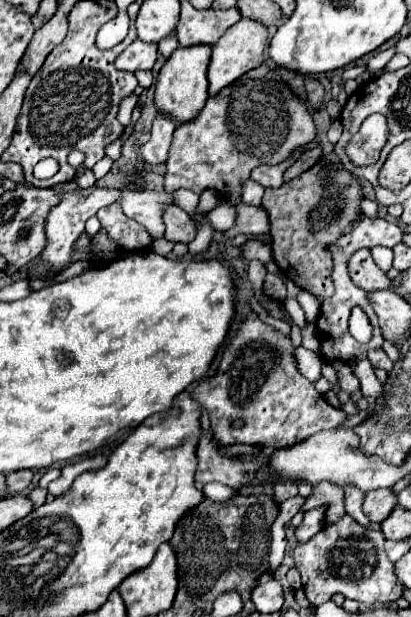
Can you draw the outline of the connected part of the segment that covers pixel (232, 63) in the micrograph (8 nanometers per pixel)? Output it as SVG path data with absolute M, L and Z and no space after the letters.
M241 19L233 27L229 27L223 37L213 45L207 79L209 79L209 97L215 97L223 87L231 85L243 73L259 67L263 63L263 51L267 45L267 29L259 25L259 21L245 21Z

